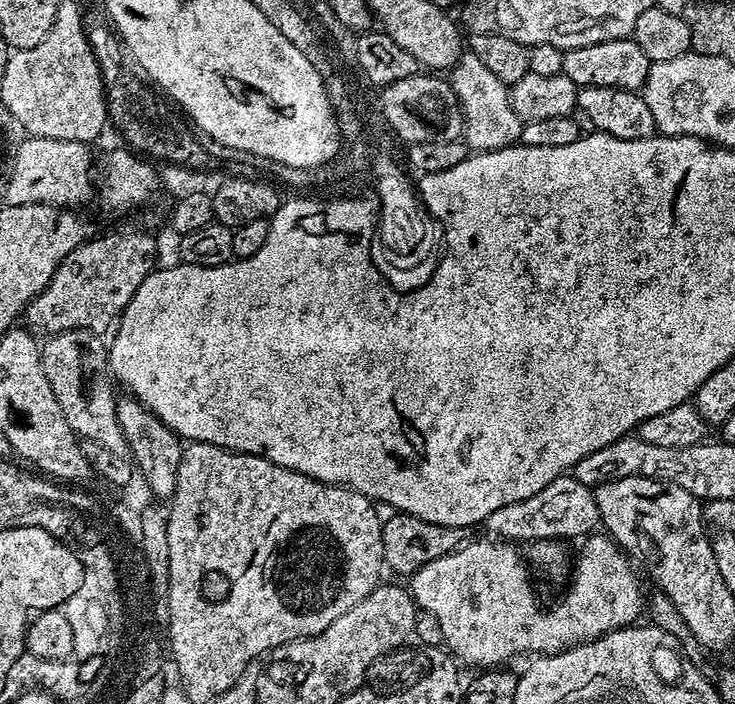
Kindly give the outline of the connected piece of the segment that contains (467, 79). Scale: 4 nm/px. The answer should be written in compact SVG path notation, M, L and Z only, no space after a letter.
M465 51L451 68L450 87L464 115L462 139L469 149L493 152L499 148L510 148L519 141L522 125L508 97L510 88L500 82L472 51Z

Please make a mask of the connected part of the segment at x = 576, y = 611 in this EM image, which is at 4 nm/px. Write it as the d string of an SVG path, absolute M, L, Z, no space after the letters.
M592 534L583 541L584 549L581 550L580 556L575 557L574 571L570 576L570 583L567 585L568 593L557 602L553 608L539 608L536 605L536 592L532 589L534 585L533 577L530 575L530 569L522 555L521 549L515 543L505 542L499 538L487 538L488 540L469 539L467 542L455 548L450 554L446 554L442 558L434 558L434 562L426 562L426 566L422 566L422 570L418 570L410 578L410 591L412 598L416 602L417 609L434 614L434 618L438 618L438 626L442 626L442 634L444 635L444 644L454 655L457 661L465 660L468 664L481 664L479 667L484 670L492 670L497 666L504 666L508 659L515 652L536 652L532 654L551 654L553 652L565 652L567 648L575 648L578 644L587 644L589 640L597 640L599 636L606 632L613 632L615 628L627 628L635 625L641 619L642 609L646 604L646 596L640 593L640 580L636 577L633 561L626 555L625 549L621 548L611 536L607 534Z

